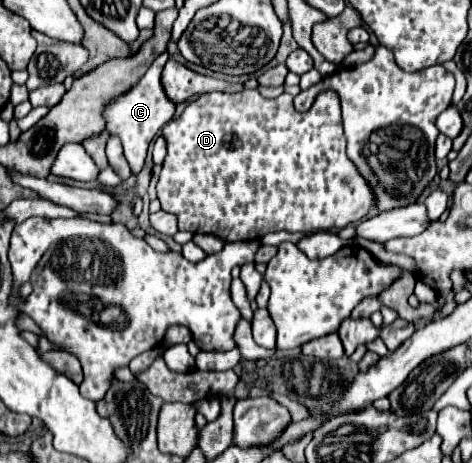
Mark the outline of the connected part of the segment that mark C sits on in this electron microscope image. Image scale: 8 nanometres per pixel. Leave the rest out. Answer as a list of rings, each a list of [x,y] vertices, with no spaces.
[[[165,50],[149,66],[147,74],[135,86],[131,86],[131,90],[123,92],[115,100],[111,98],[111,102],[107,102],[103,106],[103,118],[105,118],[107,130],[109,130],[111,136],[119,136],[119,140],[123,144],[123,154],[125,154],[133,174],[141,172],[141,168],[145,164],[145,158],[147,158],[149,144],[153,142],[159,128],[163,128],[175,114],[175,104],[167,98],[167,94],[163,90],[163,84],[161,84],[161,72],[163,72],[163,66],[165,66],[167,58],[169,58],[169,54]]]

